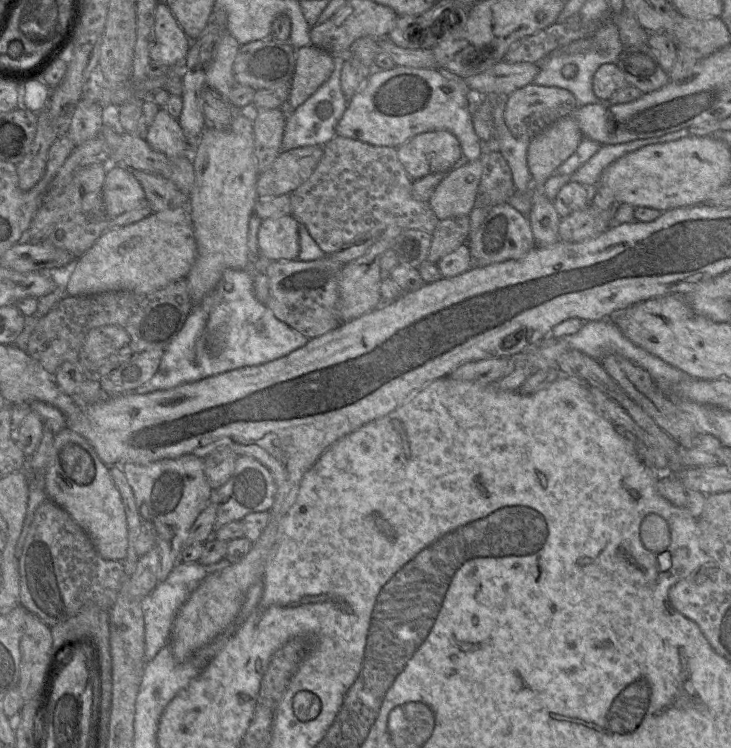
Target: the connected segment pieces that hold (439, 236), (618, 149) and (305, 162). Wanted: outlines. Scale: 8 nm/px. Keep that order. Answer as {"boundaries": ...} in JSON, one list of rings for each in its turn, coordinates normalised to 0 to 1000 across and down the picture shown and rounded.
{"boundaries":[[[[631,287],[602,294],[591,314],[591,325],[584,349],[598,353],[603,345],[632,326],[637,326],[643,313],[643,290]]],[[[934,171],[902,183],[824,194],[800,219],[781,234],[781,241],[811,253],[819,247],[825,229],[855,206],[870,202],[885,194],[923,189],[941,180],[941,171]]],[[[416,195],[384,203],[369,223],[353,234],[353,266],[399,258],[425,235],[440,207],[442,195]]]]}

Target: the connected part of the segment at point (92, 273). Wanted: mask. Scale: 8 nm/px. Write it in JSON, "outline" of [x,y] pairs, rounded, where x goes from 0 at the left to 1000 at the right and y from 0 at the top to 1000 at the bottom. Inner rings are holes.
{"outline":[[[237,279],[208,283],[200,291],[172,302],[146,306],[107,349],[90,382],[94,396],[116,396],[148,389],[201,393],[244,373],[253,373],[269,344],[269,326],[260,281]]]}

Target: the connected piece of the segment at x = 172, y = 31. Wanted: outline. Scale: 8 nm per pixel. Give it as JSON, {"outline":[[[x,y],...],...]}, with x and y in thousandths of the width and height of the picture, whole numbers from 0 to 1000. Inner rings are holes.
{"outline":[[[224,3],[213,8],[211,43],[211,59],[205,68],[207,83],[246,90],[259,70],[261,53]]]}

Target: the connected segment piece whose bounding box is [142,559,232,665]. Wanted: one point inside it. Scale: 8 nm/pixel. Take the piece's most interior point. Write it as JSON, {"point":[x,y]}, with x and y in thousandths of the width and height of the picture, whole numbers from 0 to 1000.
{"point":[219,811]}

